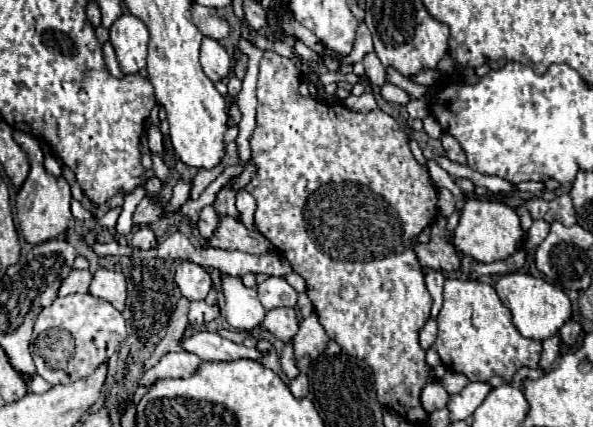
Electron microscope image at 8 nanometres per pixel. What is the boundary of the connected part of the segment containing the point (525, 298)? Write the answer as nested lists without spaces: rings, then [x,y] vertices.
[[[514,271],[514,273],[502,275],[494,287],[496,287],[496,293],[502,299],[502,303],[512,311],[516,329],[528,339],[544,341],[544,339],[548,339],[548,335],[556,335],[560,331],[560,327],[572,315],[570,299],[564,295],[564,291],[560,287],[550,285],[544,279],[536,279],[528,273]]]

